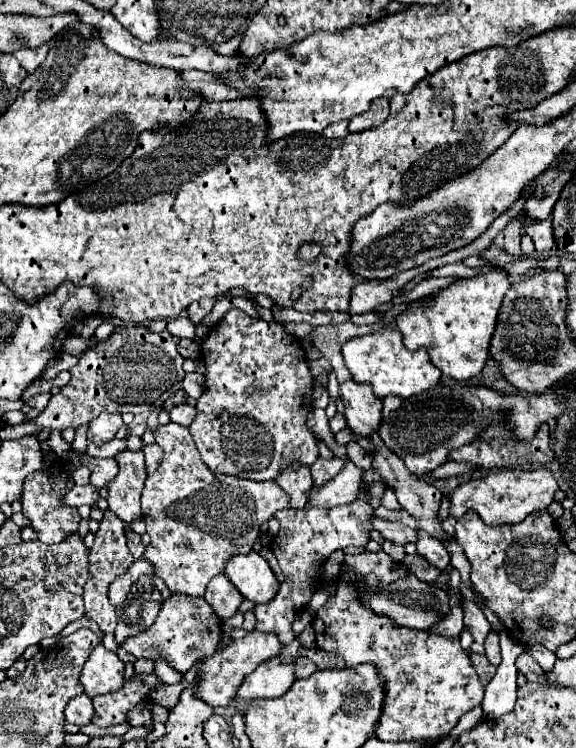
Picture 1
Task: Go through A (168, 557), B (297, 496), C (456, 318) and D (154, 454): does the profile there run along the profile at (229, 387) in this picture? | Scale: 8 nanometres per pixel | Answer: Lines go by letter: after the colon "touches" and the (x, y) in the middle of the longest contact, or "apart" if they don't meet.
A: touches (221, 473)
B: touches (289, 463)
C: apart
D: apart

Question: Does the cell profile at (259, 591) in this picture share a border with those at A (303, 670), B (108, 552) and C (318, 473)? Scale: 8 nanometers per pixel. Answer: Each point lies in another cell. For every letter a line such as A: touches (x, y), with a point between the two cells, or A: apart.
A: apart
B: apart
C: apart

